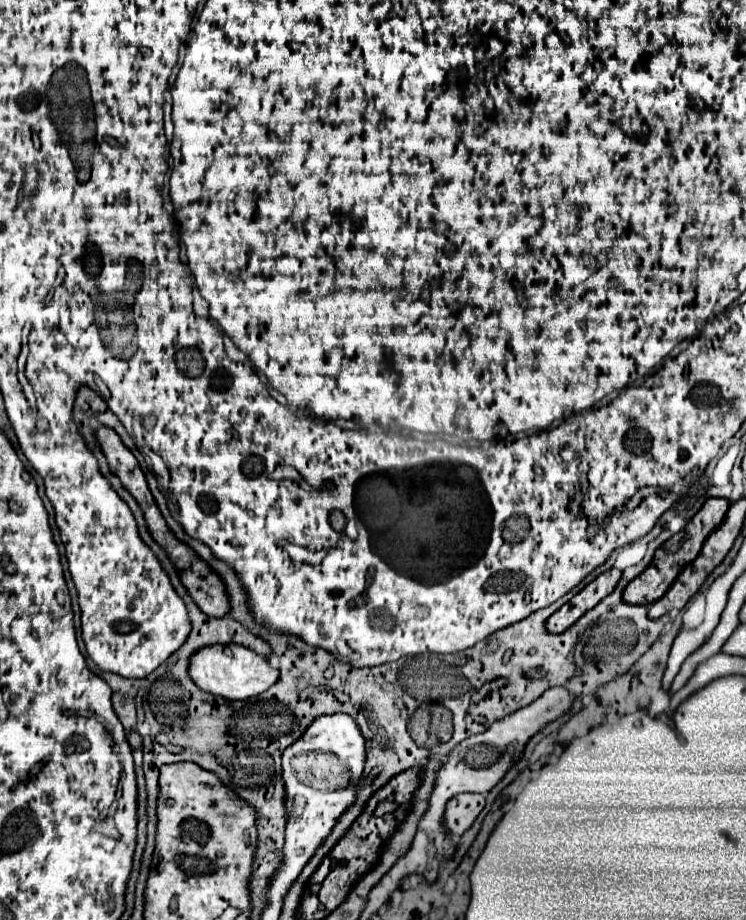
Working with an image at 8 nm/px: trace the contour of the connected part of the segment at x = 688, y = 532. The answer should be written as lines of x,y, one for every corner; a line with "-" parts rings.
707,499
703,503
703,507
695,513
695,517
685,525
685,529
679,531
679,533
675,533
669,541
665,541
655,551
655,557
653,557
651,565
625,587
623,601
629,603
629,605
651,605
653,601
657,601
659,597
663,597
665,591
675,581
675,577
679,575
679,571
699,555
705,537
723,521
723,517
727,513
727,507
729,507
729,499

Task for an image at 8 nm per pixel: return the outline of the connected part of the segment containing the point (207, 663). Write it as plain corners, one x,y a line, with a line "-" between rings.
229,643
229,645
207,645
201,647
201,651
195,651
189,657
189,677
191,681
217,697
225,697
225,699
251,699
257,697
259,693
267,691
267,687
271,687
277,681
277,669
273,669
265,657
249,651
247,647

